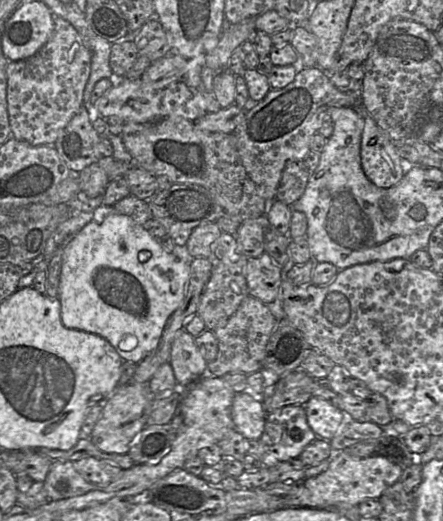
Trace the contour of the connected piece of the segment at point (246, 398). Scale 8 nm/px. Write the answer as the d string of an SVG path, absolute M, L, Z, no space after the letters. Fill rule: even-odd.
M245 390L235 393L232 419L235 429L247 440L259 440L265 427L266 411L257 397Z

